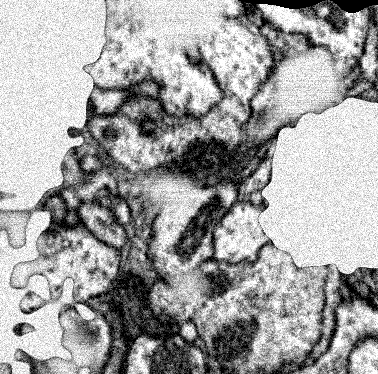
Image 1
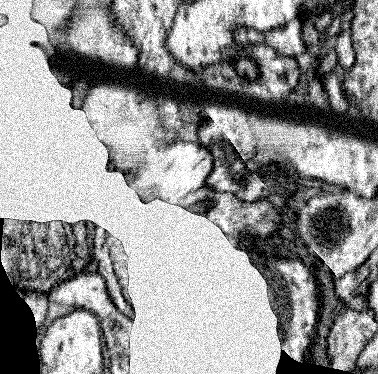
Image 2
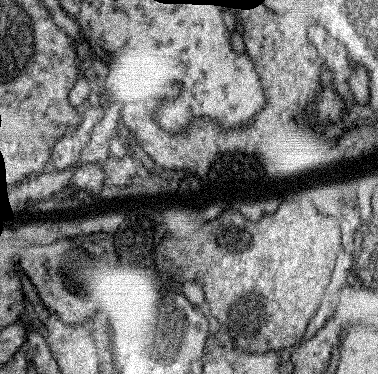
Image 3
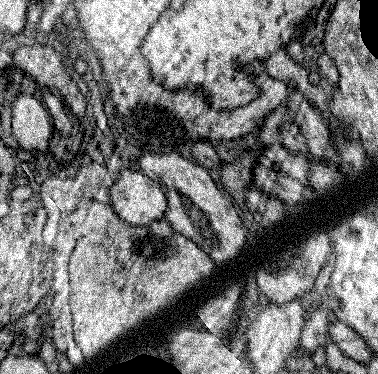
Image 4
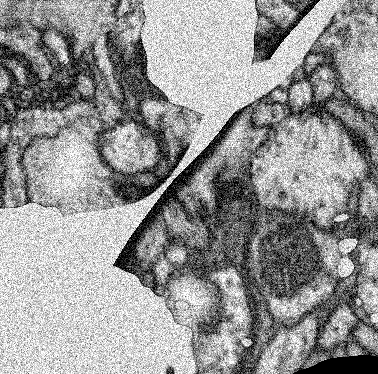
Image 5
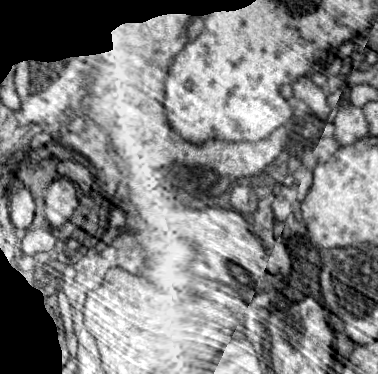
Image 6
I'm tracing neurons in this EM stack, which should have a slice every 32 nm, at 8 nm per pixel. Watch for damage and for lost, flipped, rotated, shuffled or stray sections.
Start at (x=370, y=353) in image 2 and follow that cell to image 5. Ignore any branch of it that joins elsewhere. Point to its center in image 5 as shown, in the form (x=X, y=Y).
(x=344, y=320)

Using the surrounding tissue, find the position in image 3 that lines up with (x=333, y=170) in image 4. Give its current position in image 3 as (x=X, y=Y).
(x=88, y=161)

